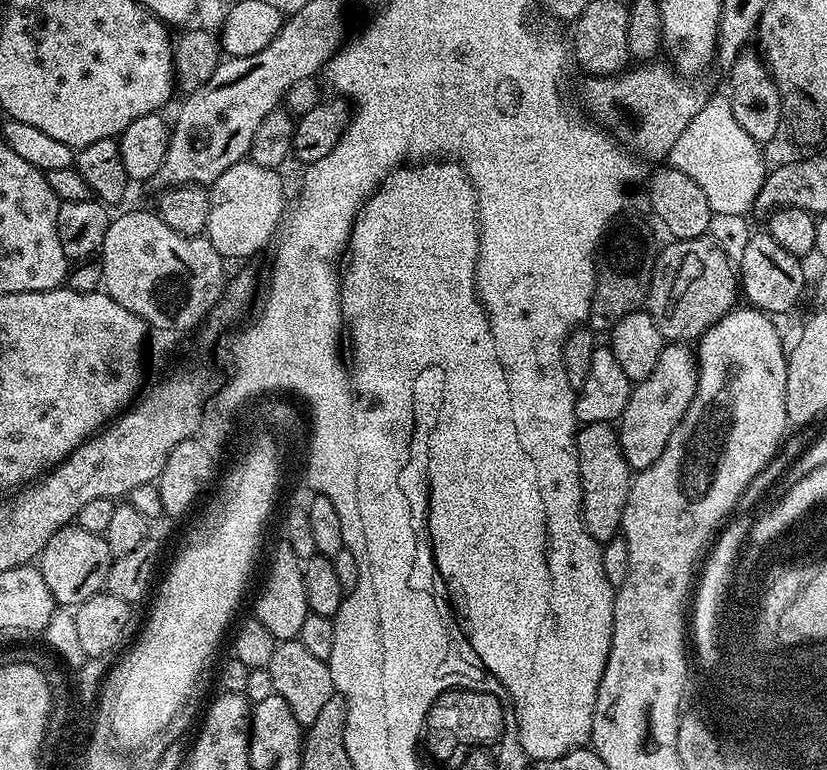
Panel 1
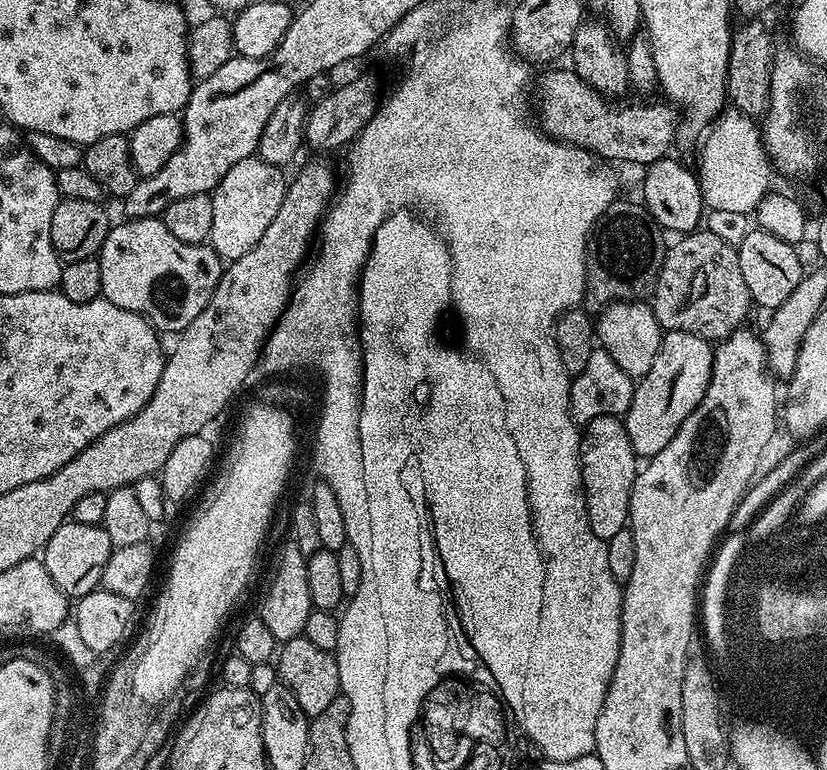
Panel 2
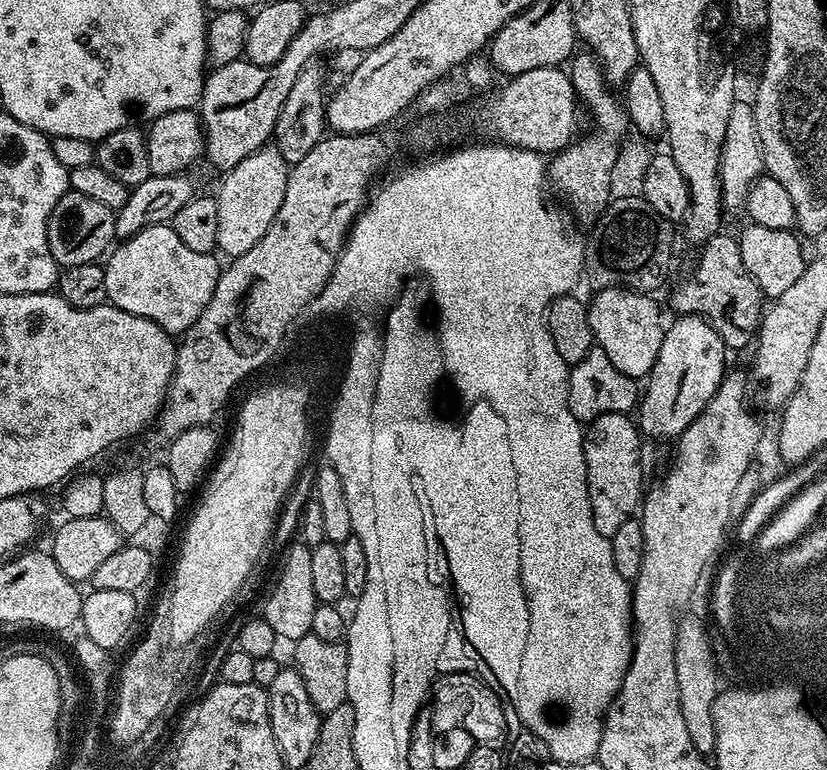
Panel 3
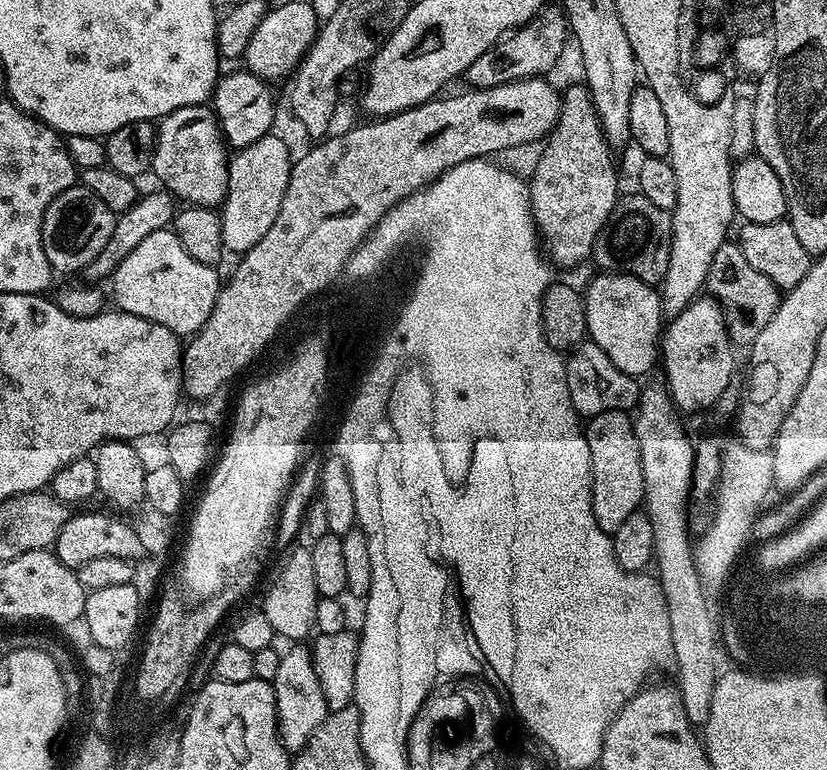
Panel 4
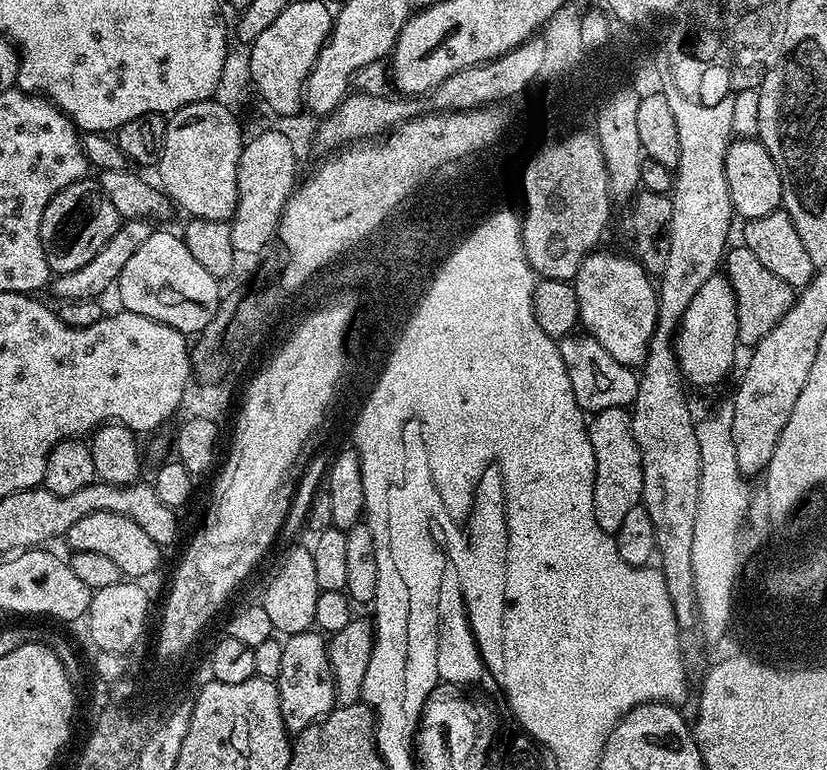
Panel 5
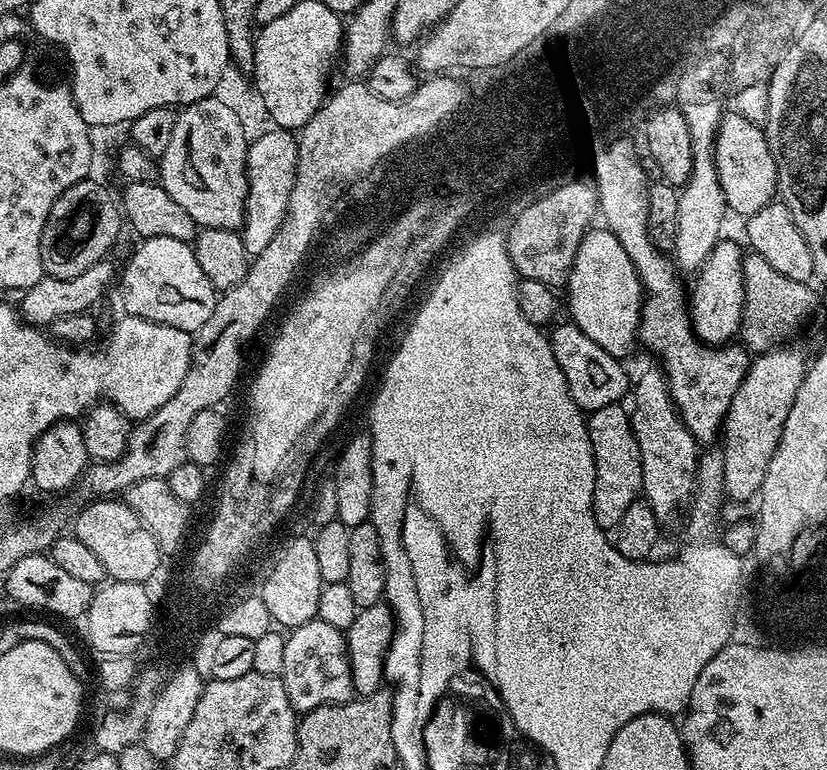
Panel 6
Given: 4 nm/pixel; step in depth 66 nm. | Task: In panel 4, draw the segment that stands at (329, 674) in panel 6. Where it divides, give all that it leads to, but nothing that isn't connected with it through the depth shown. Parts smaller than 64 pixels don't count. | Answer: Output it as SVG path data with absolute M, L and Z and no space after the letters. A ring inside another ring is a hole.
M304 646L289 648L292 649L281 655L278 674L274 674L270 683L276 699L276 725L280 731L280 741L289 753L295 754L303 750L308 736L328 717L329 710L322 694L322 686L318 682L318 674L314 674L311 651Z

